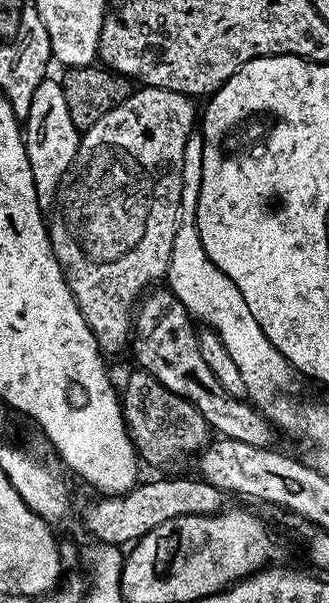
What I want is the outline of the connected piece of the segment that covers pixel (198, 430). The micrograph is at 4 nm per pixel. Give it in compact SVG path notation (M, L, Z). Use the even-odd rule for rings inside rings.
M140 368L134 371L125 382L125 390L123 386L120 400L125 412L125 425L140 457L144 461L146 458L153 466L173 466L184 458L200 455L211 441L207 420L203 420L201 413L187 400L163 388L155 376Z

